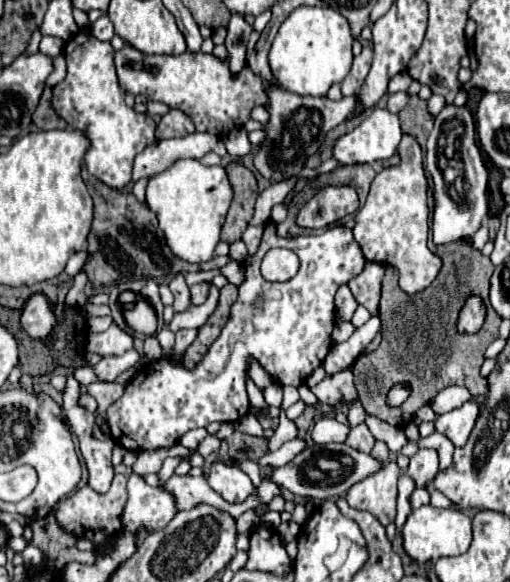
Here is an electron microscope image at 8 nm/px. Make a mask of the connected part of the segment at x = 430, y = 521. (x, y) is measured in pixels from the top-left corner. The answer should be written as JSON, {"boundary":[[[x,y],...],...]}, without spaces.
{"boundary":[[[431,504],[413,510],[403,526],[405,552],[417,562],[435,562],[443,556],[459,556],[469,550],[471,544],[471,518],[461,510],[435,508]]]}

